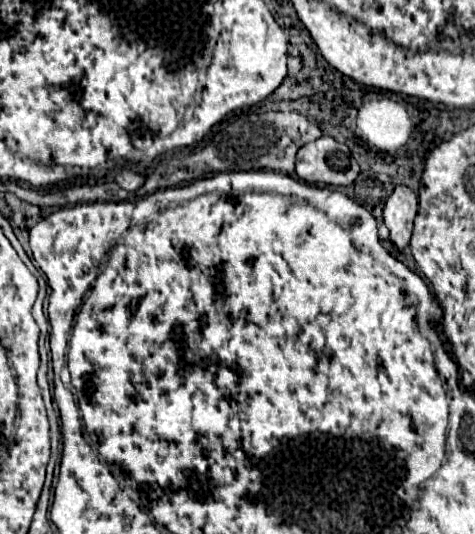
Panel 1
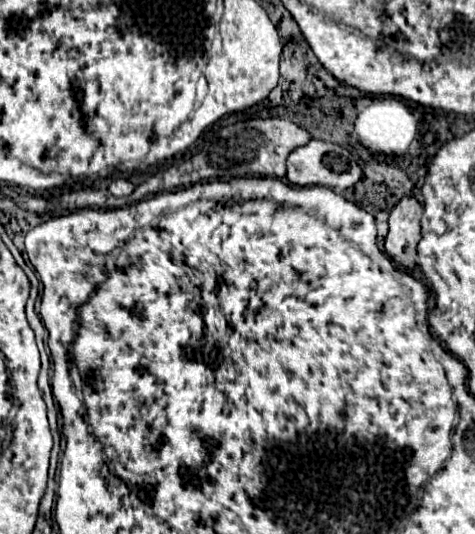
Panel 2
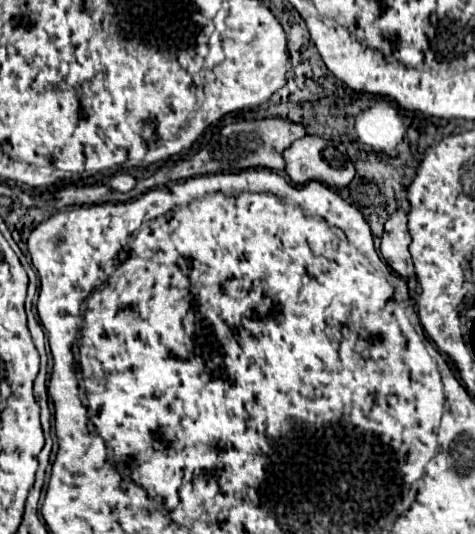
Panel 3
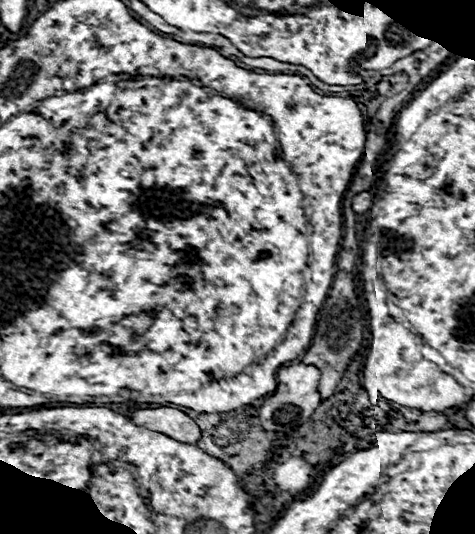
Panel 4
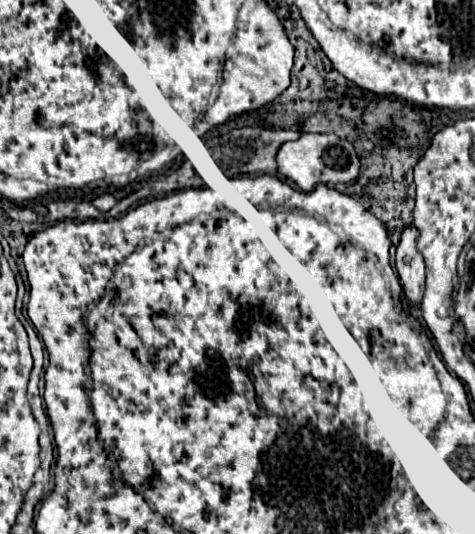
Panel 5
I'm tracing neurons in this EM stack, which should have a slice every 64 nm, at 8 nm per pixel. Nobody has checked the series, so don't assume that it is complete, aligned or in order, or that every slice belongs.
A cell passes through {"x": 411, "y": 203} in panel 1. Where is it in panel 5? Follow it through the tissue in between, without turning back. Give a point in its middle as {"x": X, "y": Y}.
{"x": 411, "y": 268}

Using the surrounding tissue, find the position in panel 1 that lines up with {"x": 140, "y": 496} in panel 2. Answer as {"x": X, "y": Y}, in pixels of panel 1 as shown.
{"x": 147, "y": 503}

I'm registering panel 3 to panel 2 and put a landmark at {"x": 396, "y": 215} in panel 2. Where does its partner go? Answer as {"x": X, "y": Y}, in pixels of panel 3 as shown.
{"x": 391, "y": 215}

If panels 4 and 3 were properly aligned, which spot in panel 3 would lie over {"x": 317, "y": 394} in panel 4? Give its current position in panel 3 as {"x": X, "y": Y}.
{"x": 298, "y": 140}

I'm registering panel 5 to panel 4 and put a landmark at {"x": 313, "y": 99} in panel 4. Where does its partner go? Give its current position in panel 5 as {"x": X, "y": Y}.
{"x": 41, "y": 286}

